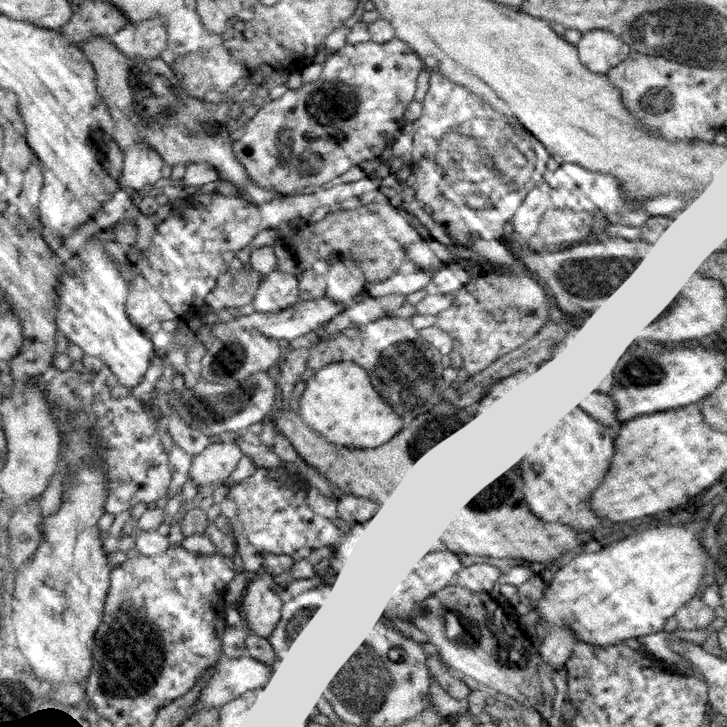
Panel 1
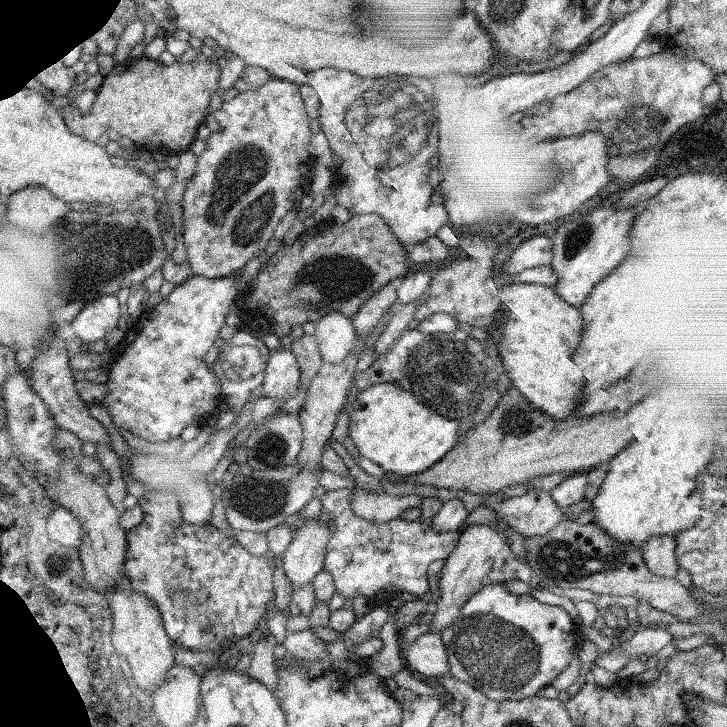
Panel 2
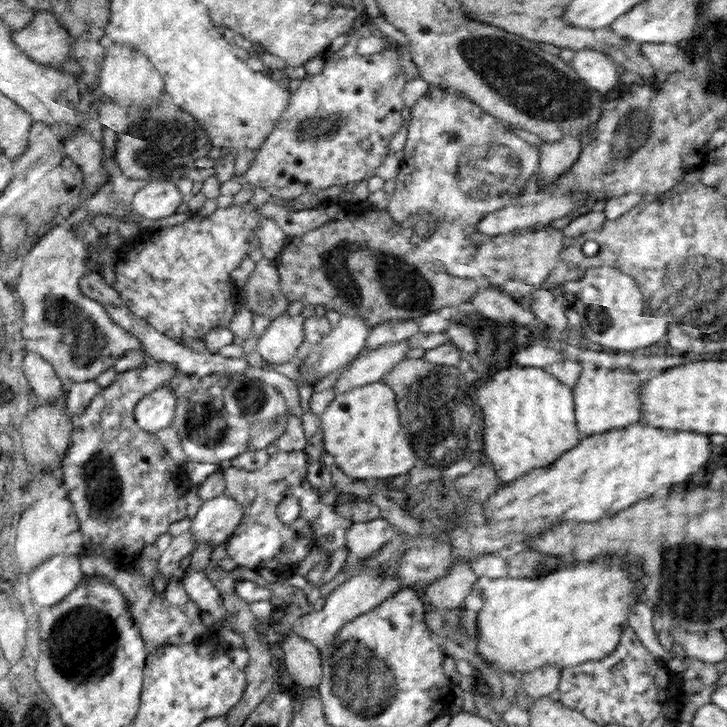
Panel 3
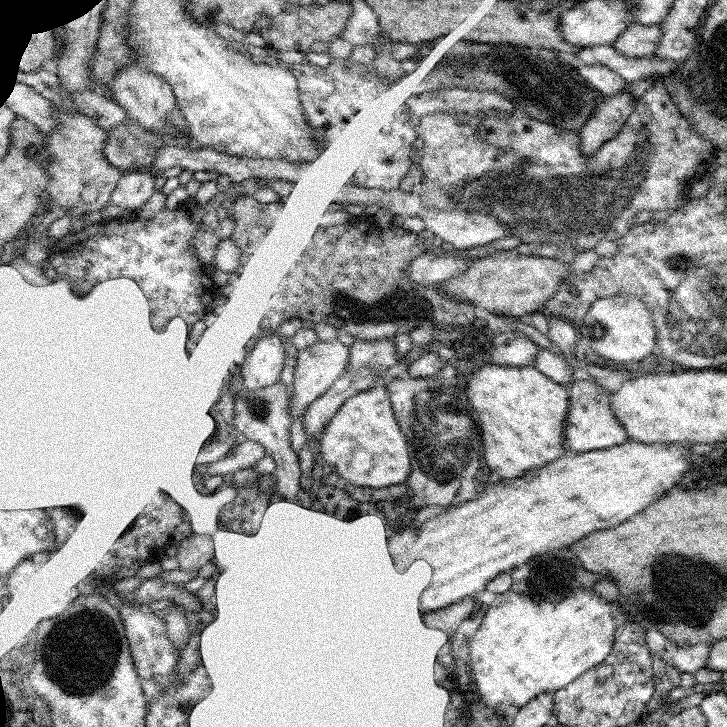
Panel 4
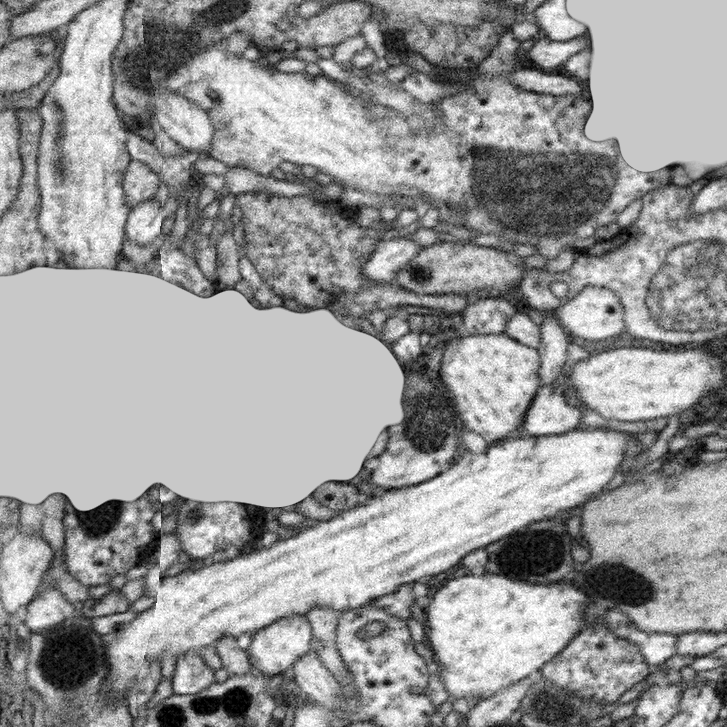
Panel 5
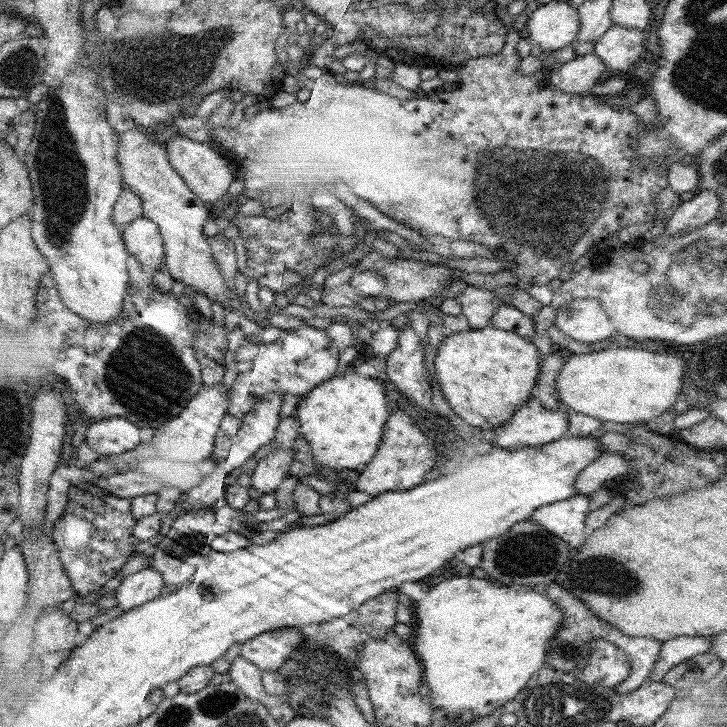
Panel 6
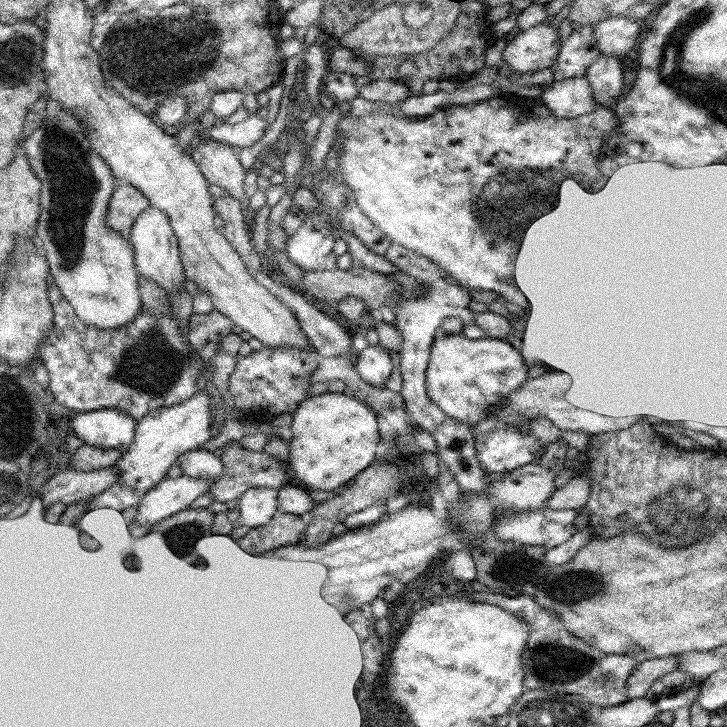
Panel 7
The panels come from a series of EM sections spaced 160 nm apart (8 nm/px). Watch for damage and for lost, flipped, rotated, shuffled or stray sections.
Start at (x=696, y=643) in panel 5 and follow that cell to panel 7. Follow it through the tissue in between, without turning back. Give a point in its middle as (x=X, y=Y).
(x=644, y=675)

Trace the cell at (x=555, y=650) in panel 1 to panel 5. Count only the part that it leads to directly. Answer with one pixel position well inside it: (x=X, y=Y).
(x=492, y=711)

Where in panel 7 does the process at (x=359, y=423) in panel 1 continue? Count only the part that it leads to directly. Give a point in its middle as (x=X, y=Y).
(x=335, y=437)

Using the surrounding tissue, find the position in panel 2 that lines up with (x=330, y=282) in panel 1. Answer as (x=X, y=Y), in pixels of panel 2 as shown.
(x=321, y=319)

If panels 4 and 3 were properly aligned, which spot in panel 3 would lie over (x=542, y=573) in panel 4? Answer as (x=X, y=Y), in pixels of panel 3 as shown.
(x=536, y=563)

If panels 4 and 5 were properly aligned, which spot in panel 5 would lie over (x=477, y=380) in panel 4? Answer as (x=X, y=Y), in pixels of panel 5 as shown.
(x=464, y=357)

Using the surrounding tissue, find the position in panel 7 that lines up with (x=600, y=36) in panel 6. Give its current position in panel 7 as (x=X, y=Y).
(x=596, y=49)

